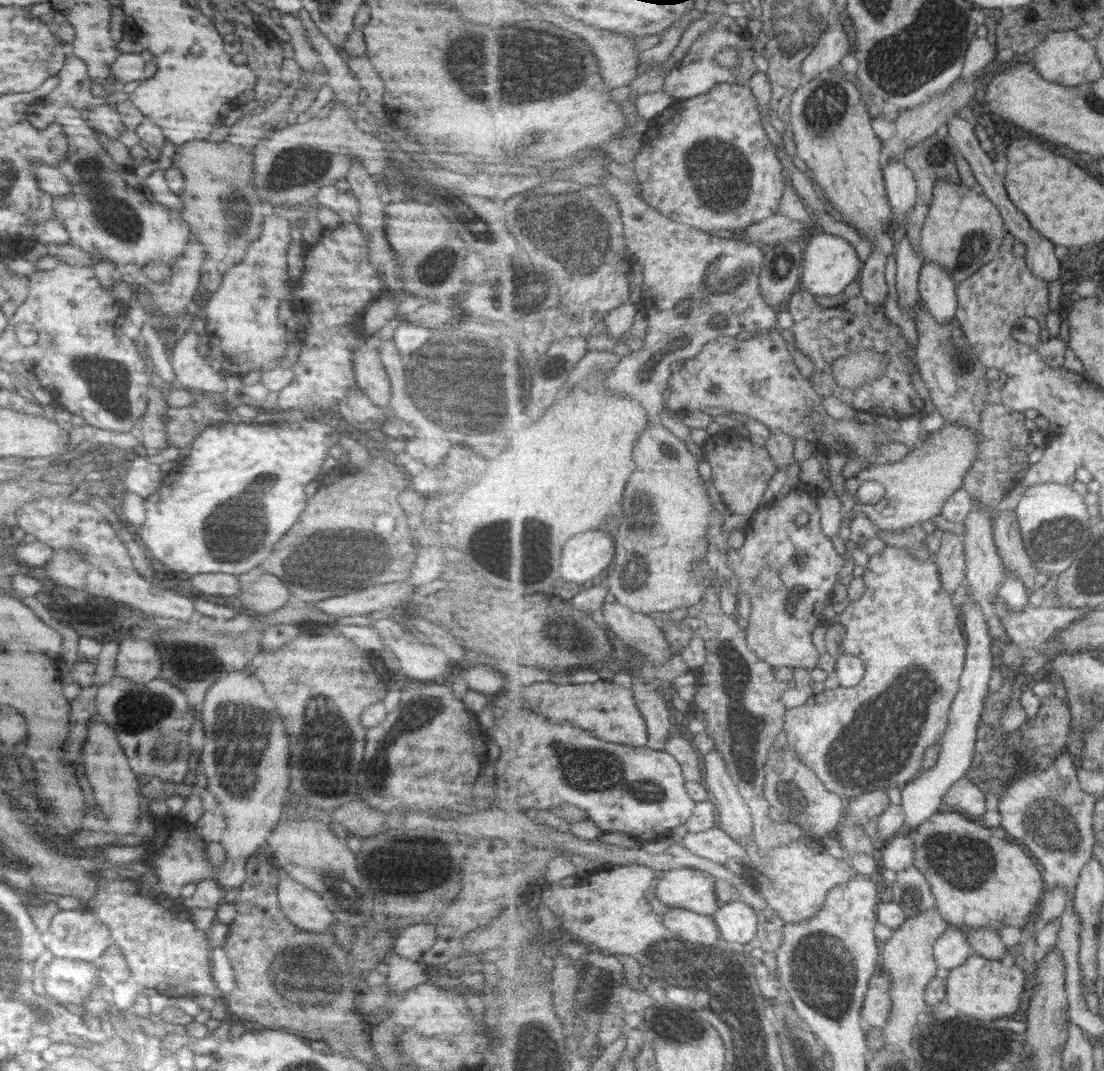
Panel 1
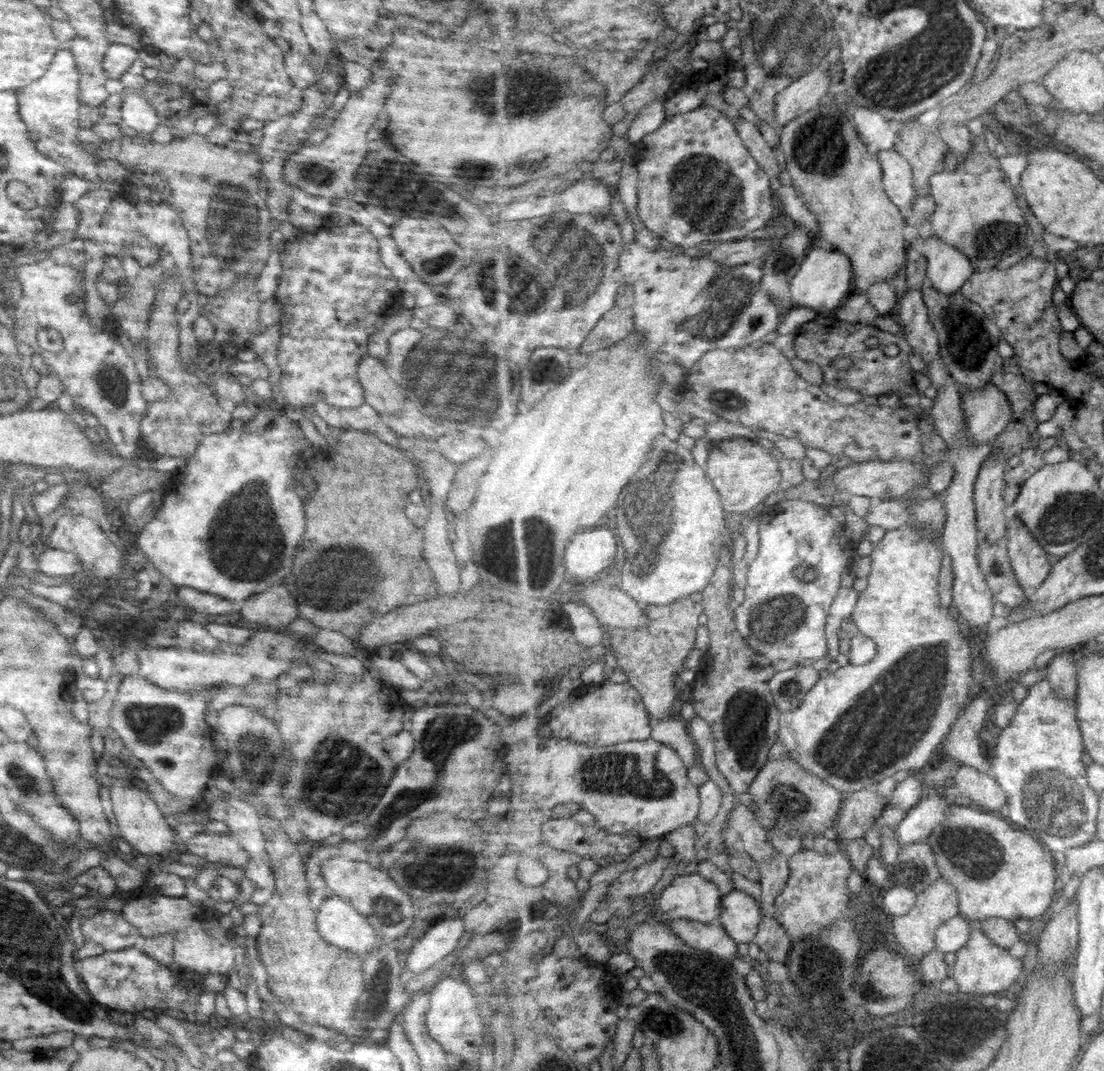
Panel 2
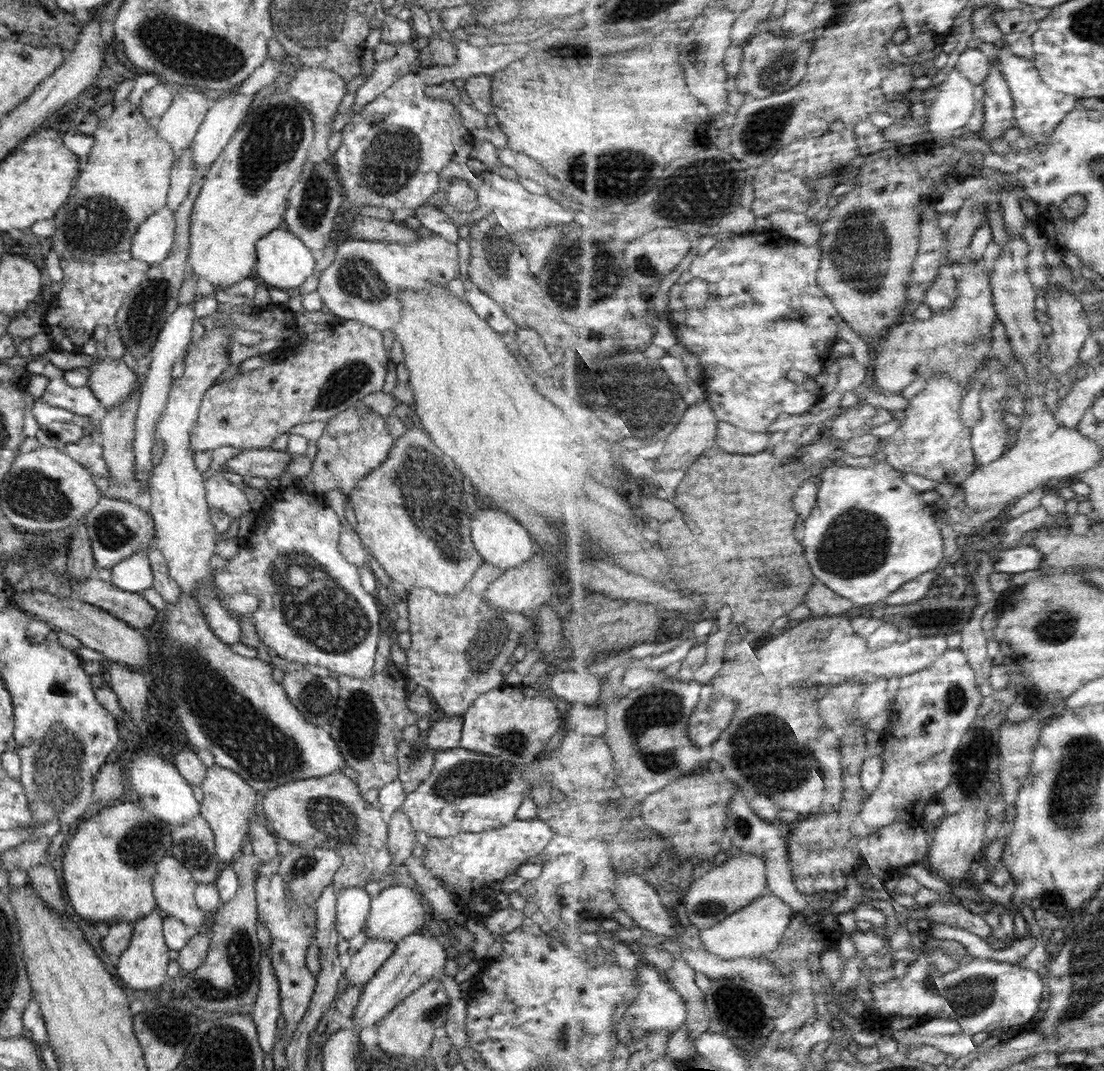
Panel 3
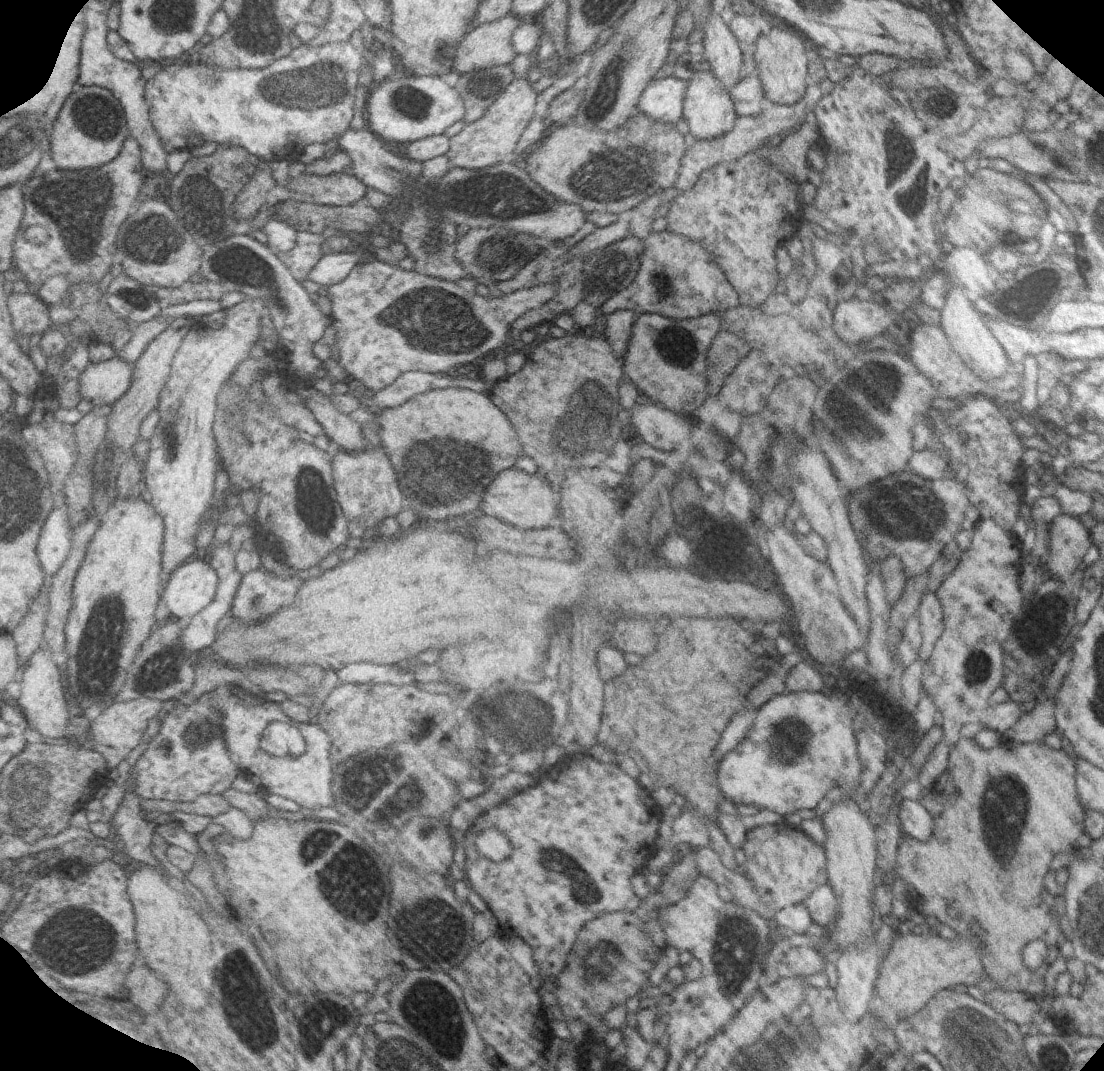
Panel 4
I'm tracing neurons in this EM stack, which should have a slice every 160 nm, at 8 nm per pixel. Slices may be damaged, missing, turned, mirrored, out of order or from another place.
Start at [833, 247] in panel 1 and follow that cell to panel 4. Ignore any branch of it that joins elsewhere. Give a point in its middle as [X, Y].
[189, 586]

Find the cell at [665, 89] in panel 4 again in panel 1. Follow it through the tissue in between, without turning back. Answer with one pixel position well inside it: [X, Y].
[738, 922]

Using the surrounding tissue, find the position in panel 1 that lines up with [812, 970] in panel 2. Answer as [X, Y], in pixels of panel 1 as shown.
[815, 974]

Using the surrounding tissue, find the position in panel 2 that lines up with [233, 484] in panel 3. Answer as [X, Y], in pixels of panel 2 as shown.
[865, 500]

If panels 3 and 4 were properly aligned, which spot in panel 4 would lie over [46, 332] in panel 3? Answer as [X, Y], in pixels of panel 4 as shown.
[43, 370]

